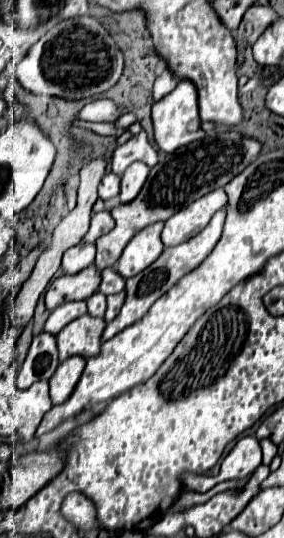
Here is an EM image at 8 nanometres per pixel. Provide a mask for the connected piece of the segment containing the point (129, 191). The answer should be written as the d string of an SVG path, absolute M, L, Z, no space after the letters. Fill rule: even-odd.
M135 161L127 167L127 171L123 173L123 179L121 179L121 195L119 195L123 203L135 199L135 195L143 187L147 175L149 175L149 165L145 165L143 161Z

